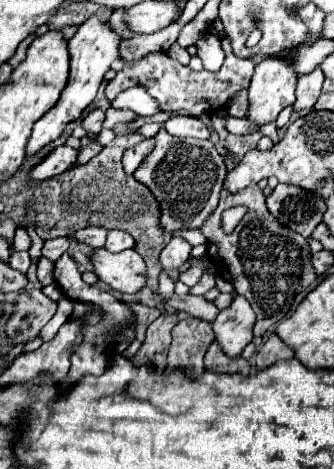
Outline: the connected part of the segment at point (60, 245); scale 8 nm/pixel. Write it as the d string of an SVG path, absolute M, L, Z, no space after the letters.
M58 237L58 239L46 241L44 247L42 247L42 257L46 257L46 259L50 259L50 261L56 263L56 259L60 259L60 255L66 253L68 243L70 243L70 241L68 241L66 237Z

